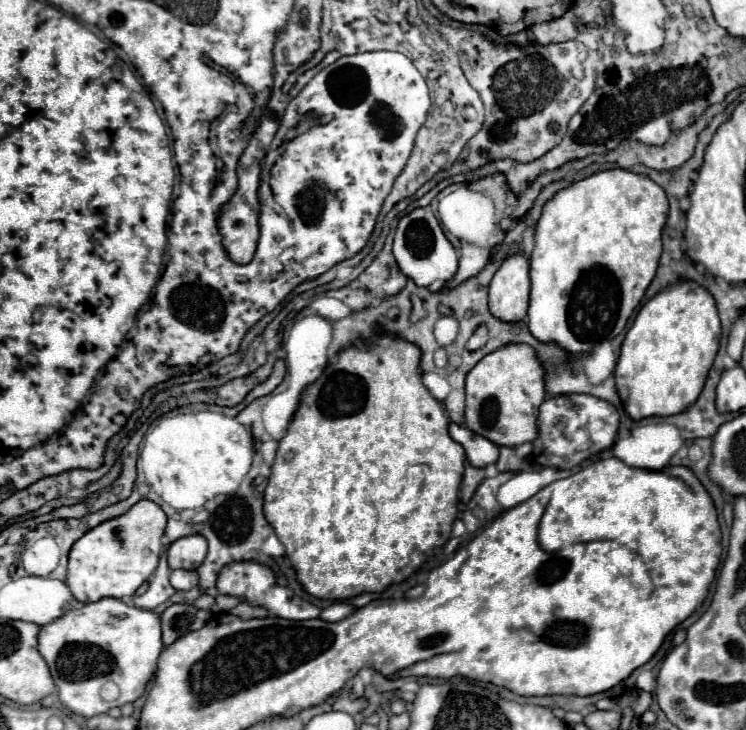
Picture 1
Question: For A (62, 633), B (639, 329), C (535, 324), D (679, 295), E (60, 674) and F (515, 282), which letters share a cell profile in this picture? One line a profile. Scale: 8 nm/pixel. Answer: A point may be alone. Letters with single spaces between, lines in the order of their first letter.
A E
B D
C
F

